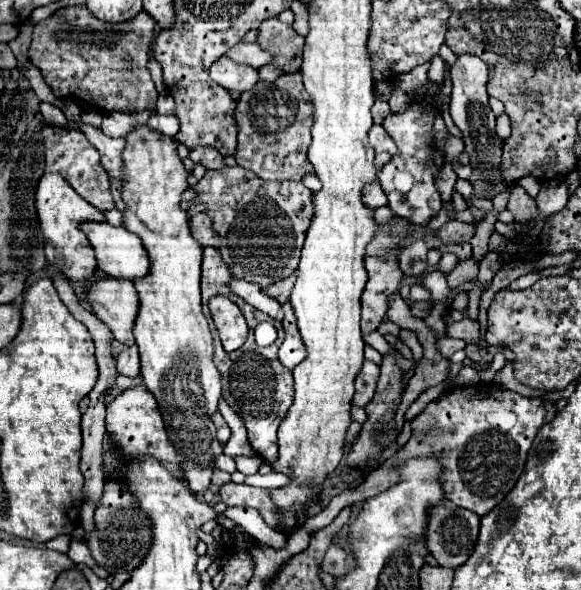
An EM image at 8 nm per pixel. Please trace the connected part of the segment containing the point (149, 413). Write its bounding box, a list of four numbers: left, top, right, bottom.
[106,385,182,479]

